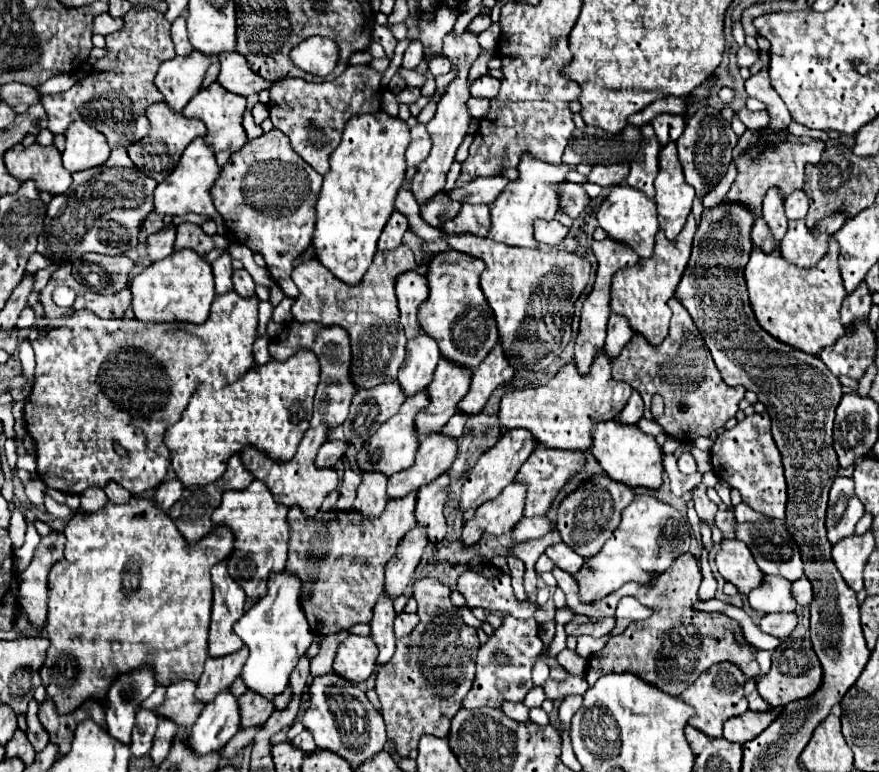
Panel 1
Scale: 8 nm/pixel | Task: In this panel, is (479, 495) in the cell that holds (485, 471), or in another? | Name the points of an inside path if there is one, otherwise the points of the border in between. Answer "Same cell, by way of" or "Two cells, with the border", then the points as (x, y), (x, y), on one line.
Same cell, by way of (475, 480)

